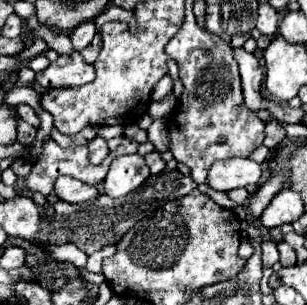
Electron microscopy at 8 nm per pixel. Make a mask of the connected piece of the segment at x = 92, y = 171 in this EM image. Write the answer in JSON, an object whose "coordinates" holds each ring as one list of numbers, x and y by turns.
{"coordinates":[[123,134,123,140,121,140,121,144,117,146,117,150,109,152,107,158,103,160,103,164,93,166,93,164,87,160,87,148,85,148,85,146,75,146,75,148,67,148,67,150,65,150,65,148,57,146,51,138,47,138,45,144,43,144,43,154,41,154,39,160,33,164,31,174,25,178,27,188,33,190,33,192,41,192,43,196,47,196,47,194,53,192,53,184,55,184,57,176,73,176,73,178,77,178,77,180,83,180,83,182,91,184,91,186,97,186,99,182,103,182,103,178,105,178,105,174,107,174,107,170,109,170,111,160,117,158,117,156,121,156,121,154,135,154,135,152,137,152,137,146,139,146,139,142,135,142,135,140,131,140,131,138,127,138,127,136]]}

